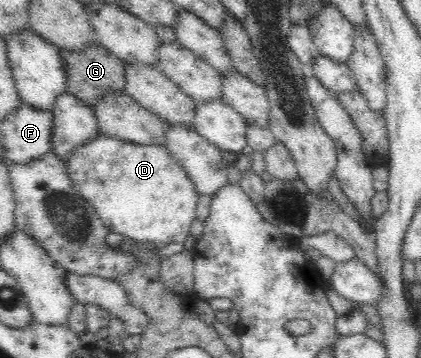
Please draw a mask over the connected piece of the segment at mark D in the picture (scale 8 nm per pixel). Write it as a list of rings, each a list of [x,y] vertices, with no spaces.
[[[100,135],[76,148],[65,166],[79,194],[91,203],[110,232],[120,233],[125,239],[137,243],[156,243],[159,246],[183,243],[190,236],[192,222],[197,218],[200,193],[166,146],[136,145]]]

